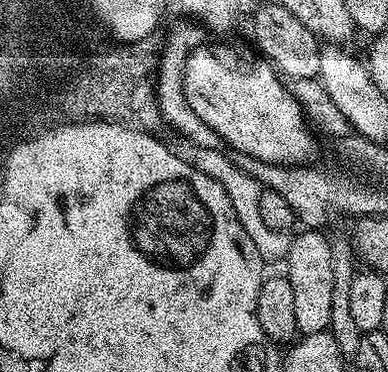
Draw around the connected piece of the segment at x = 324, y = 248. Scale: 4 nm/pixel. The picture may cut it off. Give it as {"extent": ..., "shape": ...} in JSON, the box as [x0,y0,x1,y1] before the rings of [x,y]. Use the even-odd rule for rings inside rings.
{"extent":[285,229,333,336],"shape":[[[303,229],[300,230],[300,235],[297,234],[291,240],[291,248],[287,254],[285,260],[285,274],[287,280],[293,285],[293,305],[295,307],[295,312],[297,316],[297,332],[300,336],[312,335],[313,333],[321,333],[322,331],[328,330],[330,325],[330,317],[332,316],[332,298],[333,298],[333,253],[331,252],[332,240],[330,238],[326,239],[324,232],[319,229]]]}

